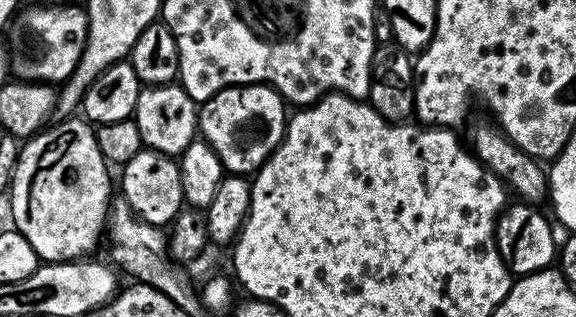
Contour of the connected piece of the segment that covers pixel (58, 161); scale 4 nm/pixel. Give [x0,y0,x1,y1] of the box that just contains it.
[21,116,113,264]

